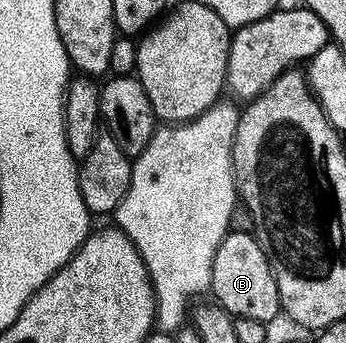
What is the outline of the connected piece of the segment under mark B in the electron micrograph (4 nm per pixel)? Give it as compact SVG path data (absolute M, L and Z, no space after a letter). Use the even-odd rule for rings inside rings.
M230 231L219 243L211 267L211 293L217 304L233 317L257 319L272 323L282 312L279 287L271 271L271 263L252 232Z

